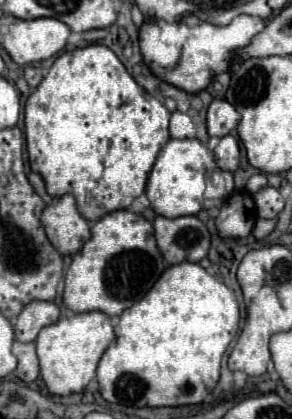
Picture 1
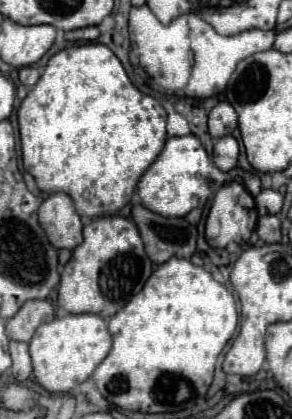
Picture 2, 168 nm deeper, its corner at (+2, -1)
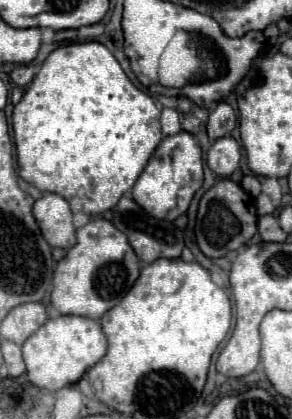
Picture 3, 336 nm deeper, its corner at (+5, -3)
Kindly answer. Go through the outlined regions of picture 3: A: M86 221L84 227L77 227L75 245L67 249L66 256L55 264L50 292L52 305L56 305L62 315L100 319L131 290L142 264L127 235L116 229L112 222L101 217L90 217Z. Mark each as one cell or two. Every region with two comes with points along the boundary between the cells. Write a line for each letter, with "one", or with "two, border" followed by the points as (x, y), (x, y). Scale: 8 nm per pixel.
A: one

